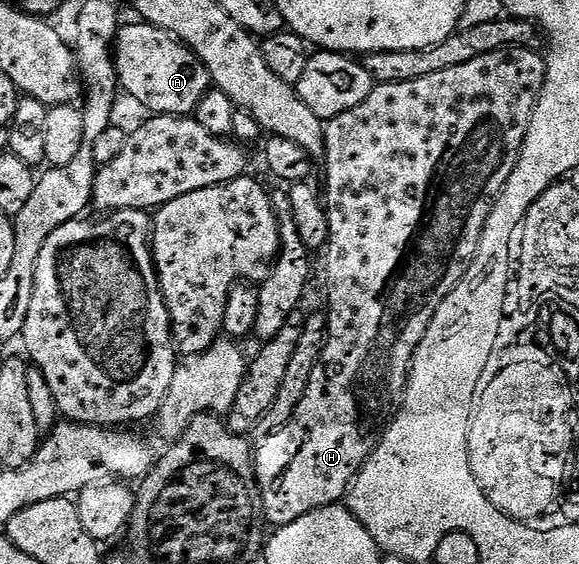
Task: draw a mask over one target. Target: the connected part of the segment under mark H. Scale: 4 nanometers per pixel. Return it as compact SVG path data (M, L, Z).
M503 48L490 54L482 54L482 58L474 58L470 62L466 62L466 66L454 66L451 70L441 70L438 74L426 74L426 78L414 78L414 82L376 84L370 95L362 102L358 102L358 106L354 106L354 110L346 110L342 114L335 116L333 120L325 123L324 150L326 153L326 161L328 160L328 192L326 188L326 203L328 206L328 221L330 222L330 234L328 235L328 246L326 249L326 255L328 255L328 305L326 305L328 314L328 341L322 350L318 366L314 366L314 374L310 378L310 386L306 386L306 394L302 398L302 403L298 406L294 418L282 430L263 437L264 448L260 448L260 484L264 484L264 496L268 496L268 516L272 516L272 520L277 520L280 526L294 522L298 518L302 518L306 513L313 512L319 508L330 508L339 505L347 497L348 490L352 486L352 481L360 473L360 467L368 461L368 456L372 453L373 448L379 444L382 429L389 423L394 410L399 410L404 405L404 391L408 389L408 374L412 371L412 360L416 356L416 351L422 342L422 338L426 338L426 330L430 330L430 322L434 318L434 314L438 314L438 306L442 306L445 298L460 285L462 278L468 273L468 268L474 262L476 252L480 248L480 239L484 233L488 215L492 213L492 207L496 205L496 200L514 170L521 150L524 149L524 139L528 133L530 118L534 114L534 106L540 97L540 91L544 85L547 69L548 65L545 57L540 52L531 52L528 48Z

